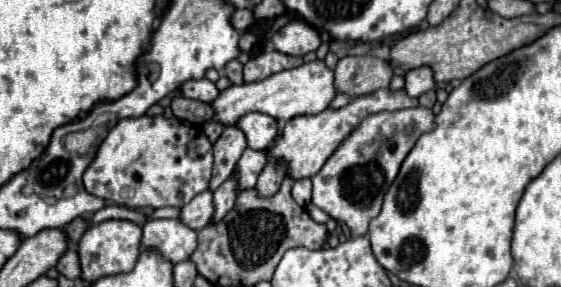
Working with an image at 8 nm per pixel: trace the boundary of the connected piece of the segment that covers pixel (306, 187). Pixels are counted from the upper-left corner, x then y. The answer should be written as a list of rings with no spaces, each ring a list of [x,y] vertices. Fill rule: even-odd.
[[[308,177],[304,179],[296,179],[294,185],[292,185],[292,197],[298,205],[306,207],[310,203],[310,193],[312,193],[312,183]]]

